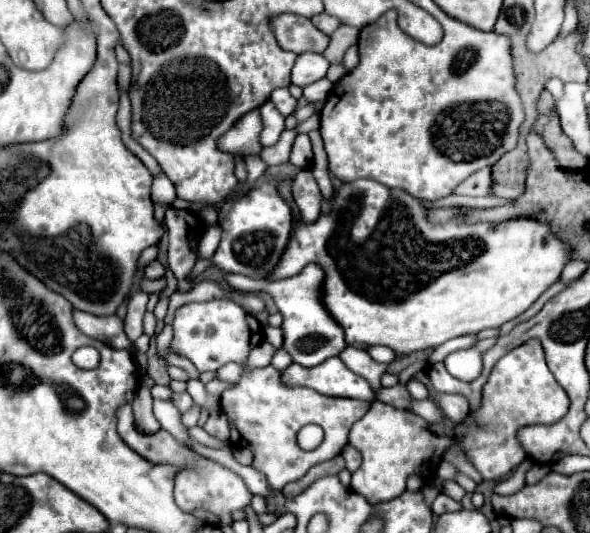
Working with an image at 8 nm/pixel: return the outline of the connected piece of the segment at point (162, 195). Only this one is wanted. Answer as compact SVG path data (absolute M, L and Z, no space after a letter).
M159 174L153 178L153 188L151 188L151 200L155 200L155 219L163 225L165 208L163 204L173 204L173 200L177 198L175 194L175 186L171 184L171 180L165 174Z

